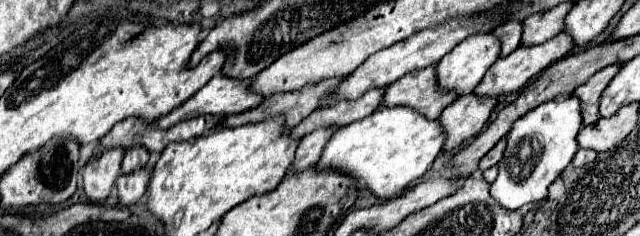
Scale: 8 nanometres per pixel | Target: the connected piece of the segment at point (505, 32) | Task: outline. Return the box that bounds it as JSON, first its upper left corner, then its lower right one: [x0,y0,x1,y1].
[493,20,523,56]

